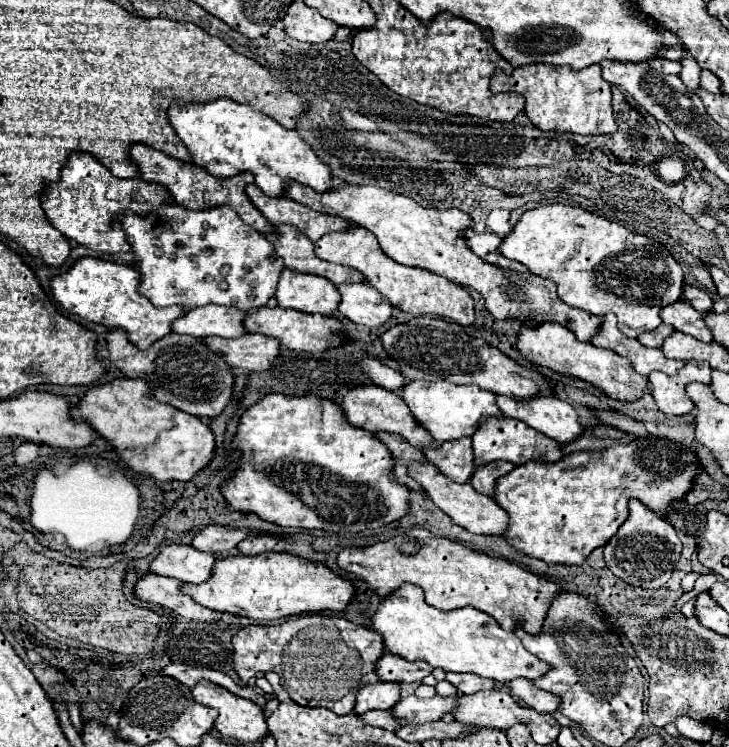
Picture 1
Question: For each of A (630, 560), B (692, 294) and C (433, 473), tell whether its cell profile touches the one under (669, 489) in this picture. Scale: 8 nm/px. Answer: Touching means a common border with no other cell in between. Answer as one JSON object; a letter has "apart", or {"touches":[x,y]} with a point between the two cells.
{"A":{"touches":[627,515]},"B":"apart","C":{"touches":[504,510]}}

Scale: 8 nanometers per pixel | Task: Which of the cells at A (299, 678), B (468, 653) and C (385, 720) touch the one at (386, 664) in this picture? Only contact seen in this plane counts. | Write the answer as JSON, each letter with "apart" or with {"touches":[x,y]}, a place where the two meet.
{"A":{"touches":[375,666]},"B":{"touches":[409,660]},"C":"apart"}

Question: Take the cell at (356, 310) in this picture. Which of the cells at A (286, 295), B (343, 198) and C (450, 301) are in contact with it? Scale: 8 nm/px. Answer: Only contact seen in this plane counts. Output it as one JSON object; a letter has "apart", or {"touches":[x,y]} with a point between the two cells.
{"A":{"touches":[340,297]},"B":"apart","C":{"touches":[380,294]}}

